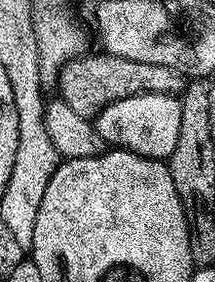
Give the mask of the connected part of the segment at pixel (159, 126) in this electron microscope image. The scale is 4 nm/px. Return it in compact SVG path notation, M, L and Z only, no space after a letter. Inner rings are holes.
M174 93L133 95L129 99L109 103L105 111L94 117L93 124L108 146L128 149L130 153L166 162L173 155L173 147L177 147L177 135L181 132L181 103Z

